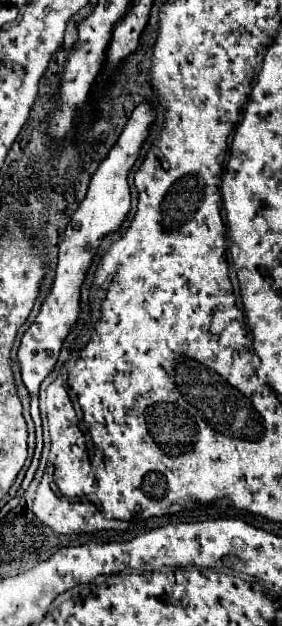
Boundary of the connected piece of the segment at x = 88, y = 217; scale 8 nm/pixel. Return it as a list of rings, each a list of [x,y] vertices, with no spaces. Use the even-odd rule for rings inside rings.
[[[141,102],[123,134],[119,136],[117,144],[111,148],[111,152],[107,154],[107,158],[99,164],[97,172],[91,178],[89,190],[85,200],[81,202],[81,206],[77,208],[77,212],[73,214],[63,242],[59,244],[59,262],[57,262],[57,276],[53,282],[53,288],[49,292],[49,296],[45,298],[41,312],[37,314],[35,322],[31,324],[31,328],[23,334],[21,338],[21,346],[19,346],[19,364],[21,364],[21,374],[23,374],[23,382],[31,394],[31,406],[35,408],[37,404],[37,396],[39,396],[39,386],[41,382],[47,378],[47,374],[53,370],[53,366],[57,364],[59,352],[63,348],[63,342],[67,338],[67,334],[75,328],[77,320],[79,320],[79,302],[81,302],[81,284],[85,280],[85,274],[93,262],[95,250],[101,244],[101,240],[113,232],[117,232],[123,224],[123,220],[127,218],[129,210],[131,210],[131,192],[129,192],[129,170],[133,168],[133,164],[139,158],[141,146],[149,134],[149,126],[155,120],[155,110],[151,108],[149,102]]]

